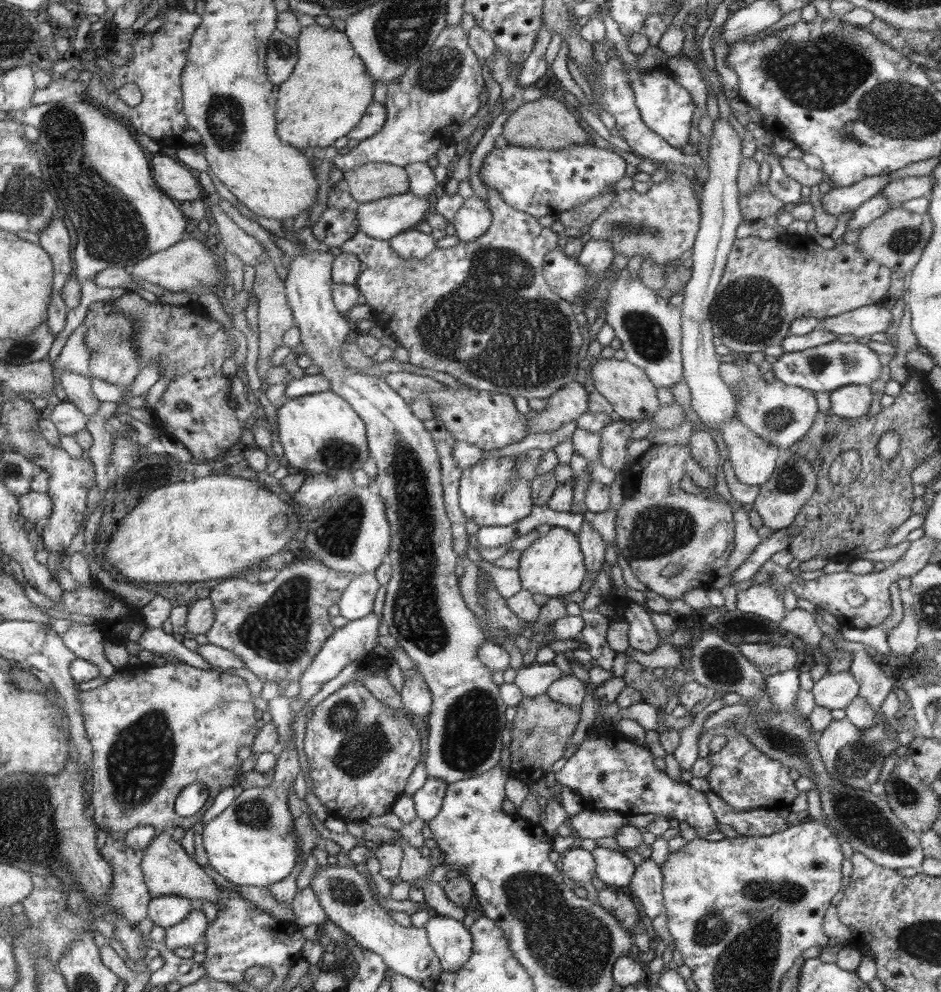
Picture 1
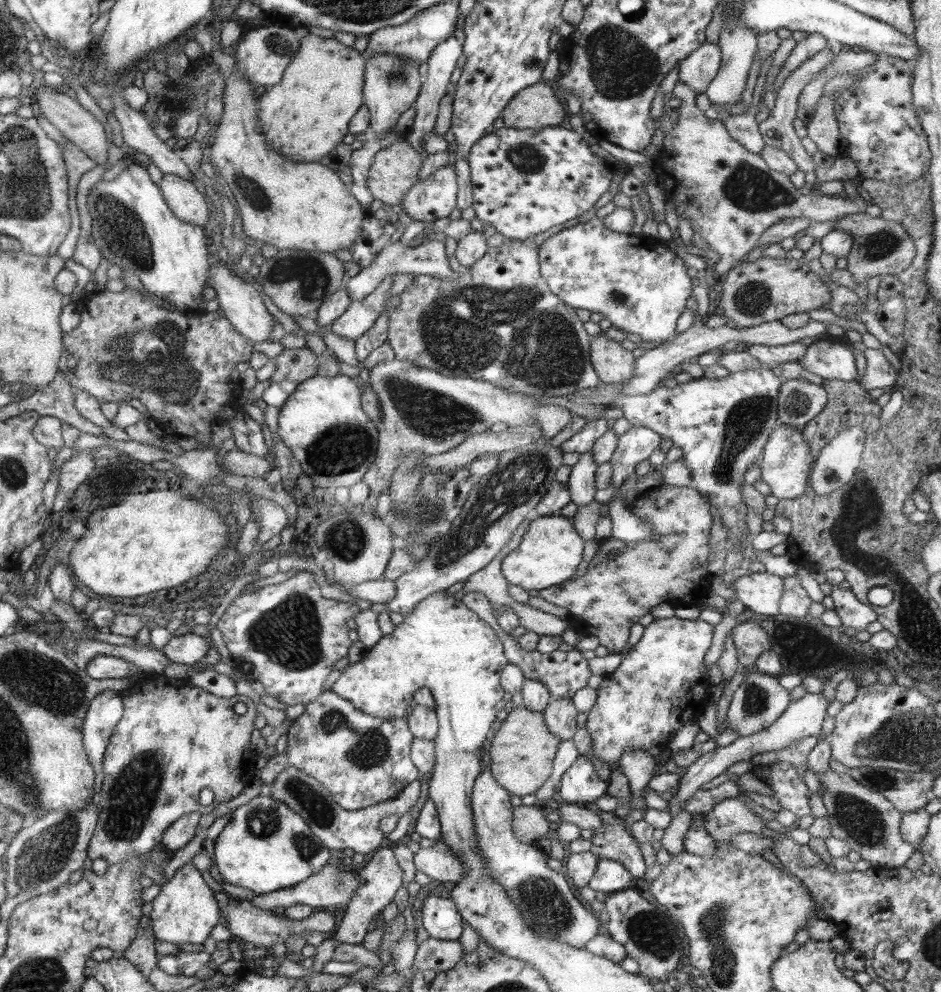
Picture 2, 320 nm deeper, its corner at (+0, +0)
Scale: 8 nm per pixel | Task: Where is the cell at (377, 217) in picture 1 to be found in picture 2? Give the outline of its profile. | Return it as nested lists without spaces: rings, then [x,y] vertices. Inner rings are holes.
[[[446,165],[436,170],[426,180],[418,181],[398,207],[402,207],[412,218],[425,223],[450,216],[456,208],[456,194],[460,194],[460,184],[456,184],[457,170]]]

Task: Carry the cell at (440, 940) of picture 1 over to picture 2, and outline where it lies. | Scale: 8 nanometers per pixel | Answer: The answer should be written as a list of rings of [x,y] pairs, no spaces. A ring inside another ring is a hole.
[[[430,892],[422,906],[422,926],[430,938],[438,940],[459,940],[465,921],[450,898],[441,898]]]

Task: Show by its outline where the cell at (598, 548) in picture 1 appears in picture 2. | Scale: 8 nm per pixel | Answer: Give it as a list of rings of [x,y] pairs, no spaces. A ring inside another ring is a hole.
[[[592,452],[581,454],[581,458],[571,466],[569,479],[565,483],[570,491],[571,502],[578,508],[588,506],[595,500],[595,474],[599,464],[594,461]]]

